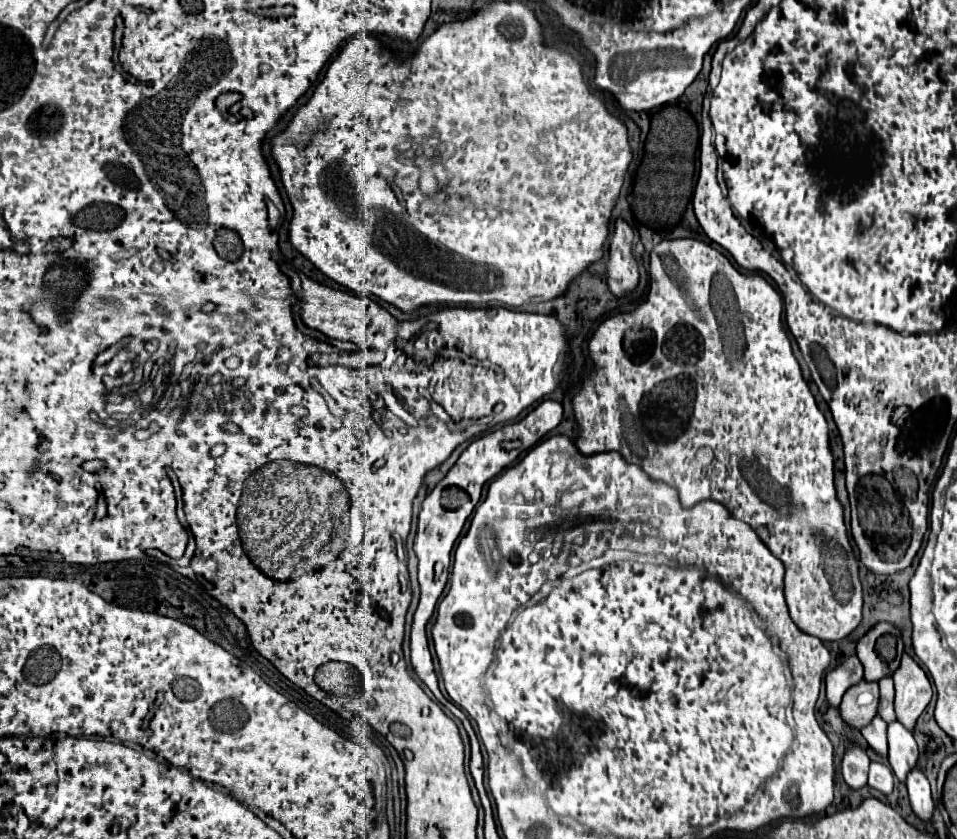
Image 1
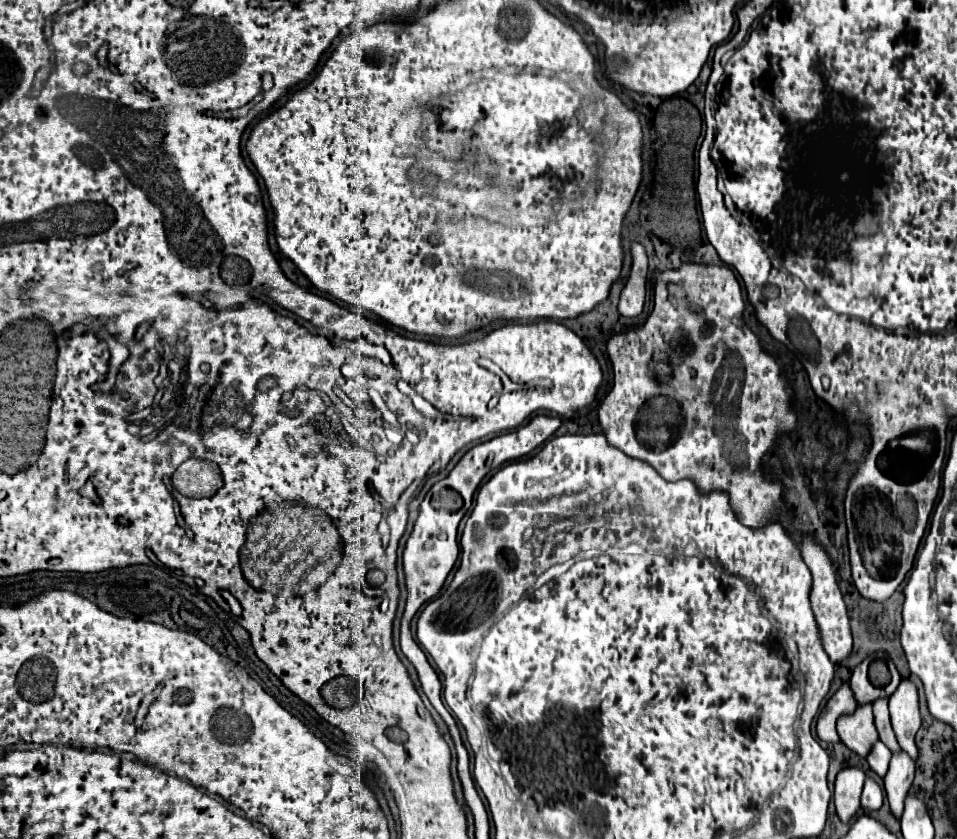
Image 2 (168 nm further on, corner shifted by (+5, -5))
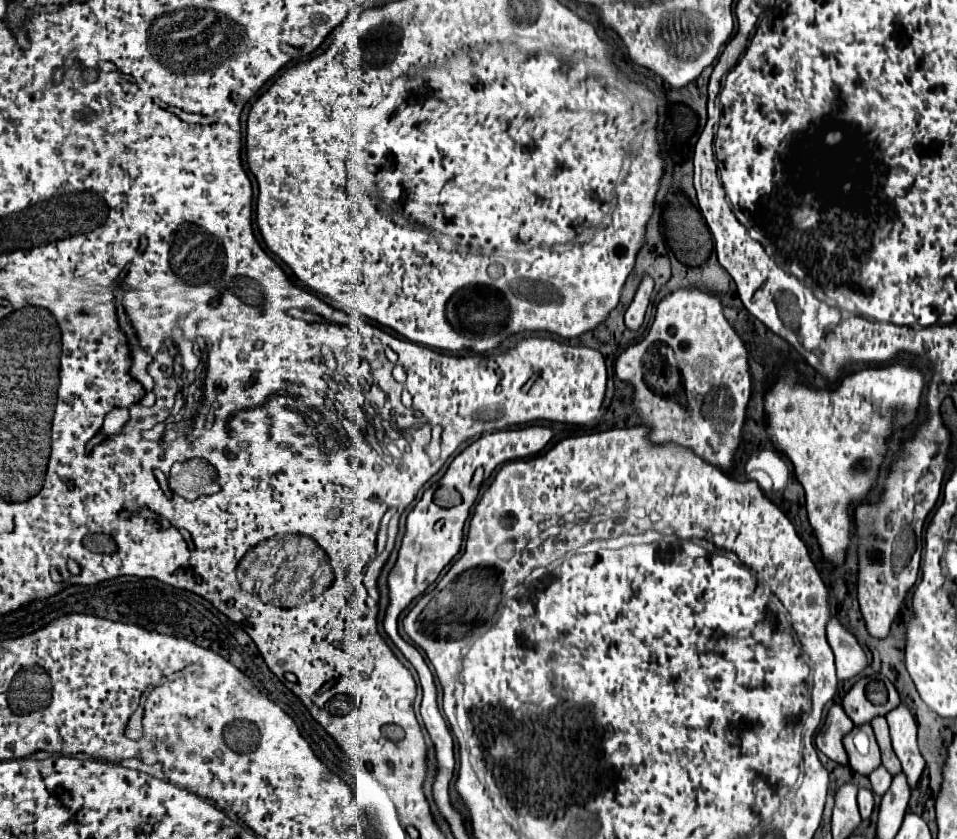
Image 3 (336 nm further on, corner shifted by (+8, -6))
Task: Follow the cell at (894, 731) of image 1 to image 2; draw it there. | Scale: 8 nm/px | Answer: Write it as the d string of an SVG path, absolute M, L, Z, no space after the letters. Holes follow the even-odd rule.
M906 752L892 754L890 770L884 778L884 790L886 798L890 802L890 812L900 818L904 810L904 800L908 796L908 790L914 780L914 760Z

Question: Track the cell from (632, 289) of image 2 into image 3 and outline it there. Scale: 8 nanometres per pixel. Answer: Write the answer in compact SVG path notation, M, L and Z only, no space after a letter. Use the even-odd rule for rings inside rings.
M645 275L639 283L639 289L637 289L629 309L625 311L625 325L629 329L639 329L641 327L647 305L649 305L649 299L651 299L651 291L653 291L653 279L649 275Z

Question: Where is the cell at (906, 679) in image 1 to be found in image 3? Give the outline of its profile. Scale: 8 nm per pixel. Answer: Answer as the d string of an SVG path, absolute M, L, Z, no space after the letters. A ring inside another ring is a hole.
M899 703L899 707L889 711L885 717L887 717L889 729L891 729L893 749L899 757L901 765L903 765L903 773L907 775L909 785L915 787L915 783L919 781L919 777L923 773L923 767L925 767L925 759L921 757L921 753L917 749L915 719L903 703Z

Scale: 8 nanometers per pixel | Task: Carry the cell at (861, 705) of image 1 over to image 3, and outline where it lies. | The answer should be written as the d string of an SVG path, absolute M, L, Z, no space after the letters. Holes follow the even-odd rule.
M854 726L851 733L843 737L845 751L849 755L849 767L861 775L869 775L877 765L881 765L879 745L875 741L872 726Z

